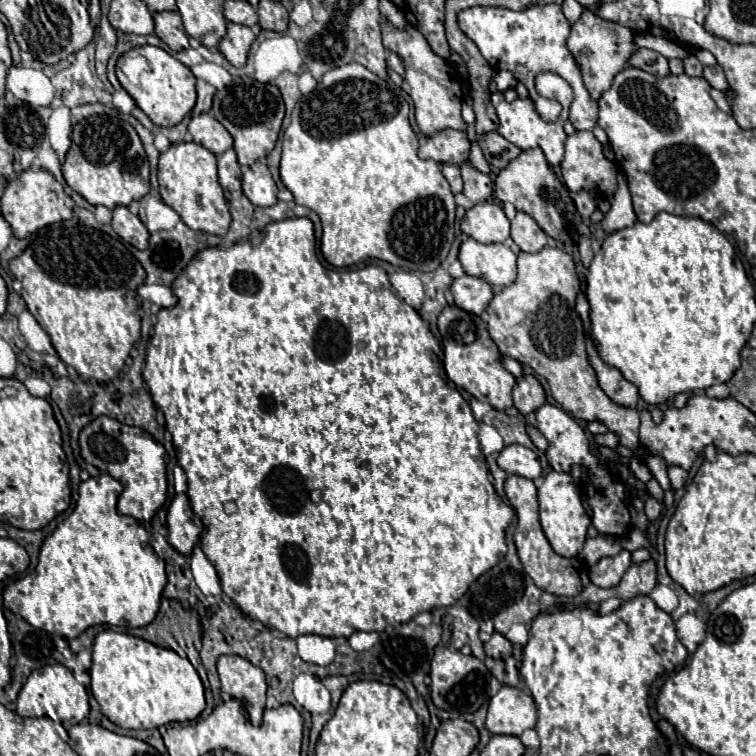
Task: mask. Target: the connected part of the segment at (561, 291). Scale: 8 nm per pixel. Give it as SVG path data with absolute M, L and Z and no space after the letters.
M546 246L536 254L520 252L518 278L514 284L494 296L488 306L488 332L498 344L500 354L530 366L548 382L552 398L578 420L600 420L610 430L620 434L620 444L626 448L638 446L640 416L632 408L616 406L598 386L594 368L586 352L584 324L576 312L576 292L580 280L572 256L562 248Z

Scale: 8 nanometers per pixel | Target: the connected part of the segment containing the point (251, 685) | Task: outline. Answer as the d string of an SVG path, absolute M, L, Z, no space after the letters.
M220 656L218 676L222 690L238 698L252 724L260 724L266 708L266 680L262 668L244 660L242 656Z

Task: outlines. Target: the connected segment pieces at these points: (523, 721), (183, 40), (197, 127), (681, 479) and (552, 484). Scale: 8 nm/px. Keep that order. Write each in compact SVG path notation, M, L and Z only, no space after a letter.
M502 686L488 704L486 728L490 734L522 736L524 730L536 726L536 720L538 708L532 696L520 688Z
M158 12L154 14L154 34L170 46L170 50L190 48L188 36L182 26L182 18L178 12Z
M210 112L192 116L188 124L188 132L192 134L192 140L196 144L202 144L214 154L222 154L224 150L232 148L230 132Z
M670 466L668 468L668 476L670 476L670 482L672 482L672 488L682 488L686 484L686 470L680 468L680 466Z
M548 472L542 486L538 486L538 500L540 500L540 522L550 546L566 558L578 556L586 542L586 530L590 526L590 516L580 500L580 494L574 486L574 480L566 472Z

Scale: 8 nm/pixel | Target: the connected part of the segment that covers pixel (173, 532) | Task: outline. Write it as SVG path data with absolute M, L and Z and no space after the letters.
M176 496L168 510L168 542L172 548L182 556L190 556L200 540L202 530L204 526L194 516L188 504L188 496Z

